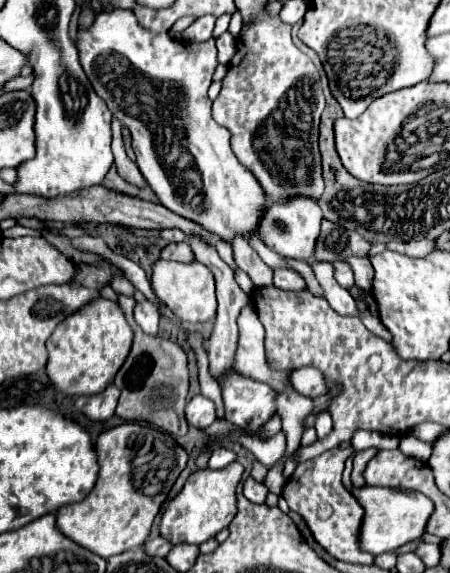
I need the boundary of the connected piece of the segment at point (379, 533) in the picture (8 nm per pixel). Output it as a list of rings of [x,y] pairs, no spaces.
[[[362,486],[362,488],[354,488],[352,494],[366,510],[366,516],[360,528],[360,548],[376,556],[384,552],[392,552],[406,542],[418,540],[424,534],[426,522],[434,510],[432,500],[420,492],[378,490],[378,486]]]

